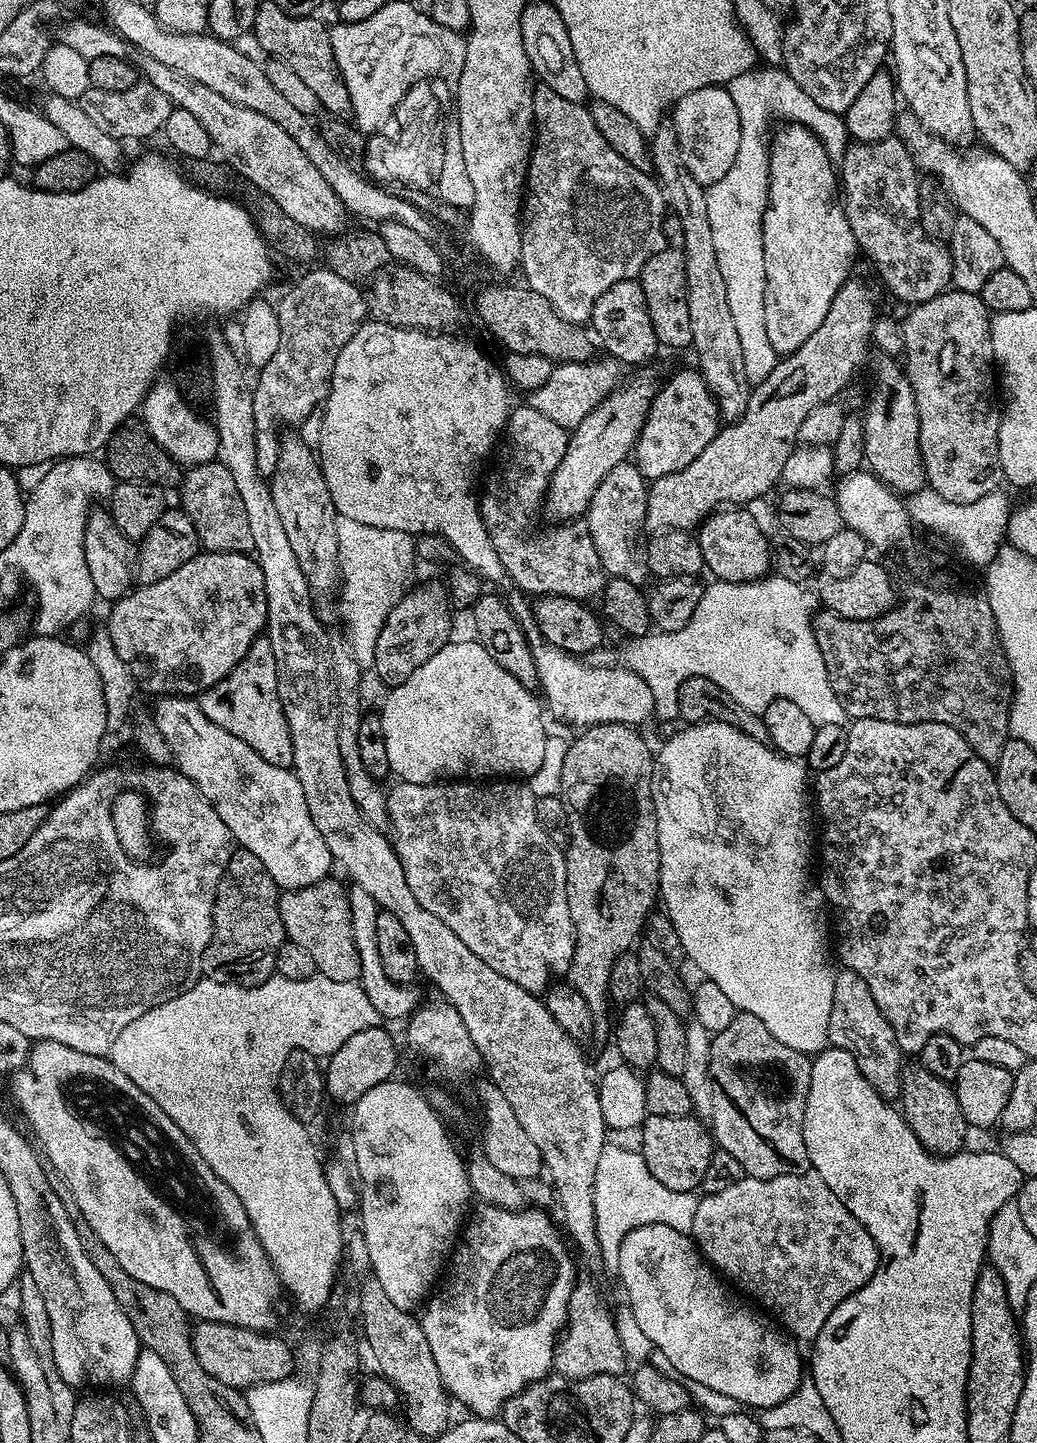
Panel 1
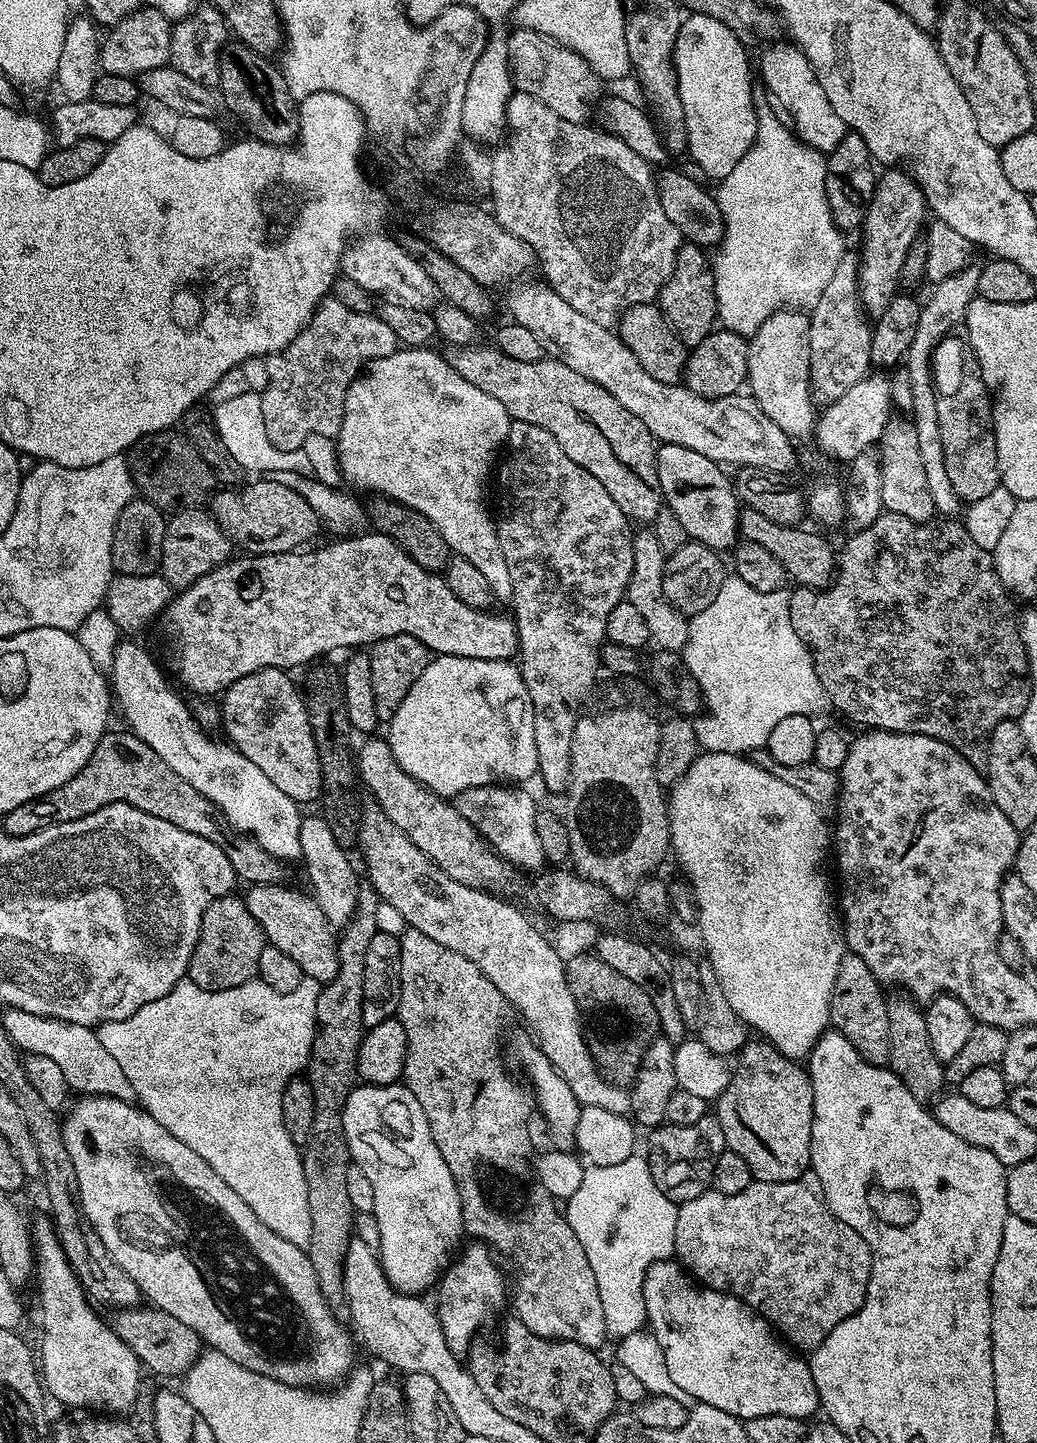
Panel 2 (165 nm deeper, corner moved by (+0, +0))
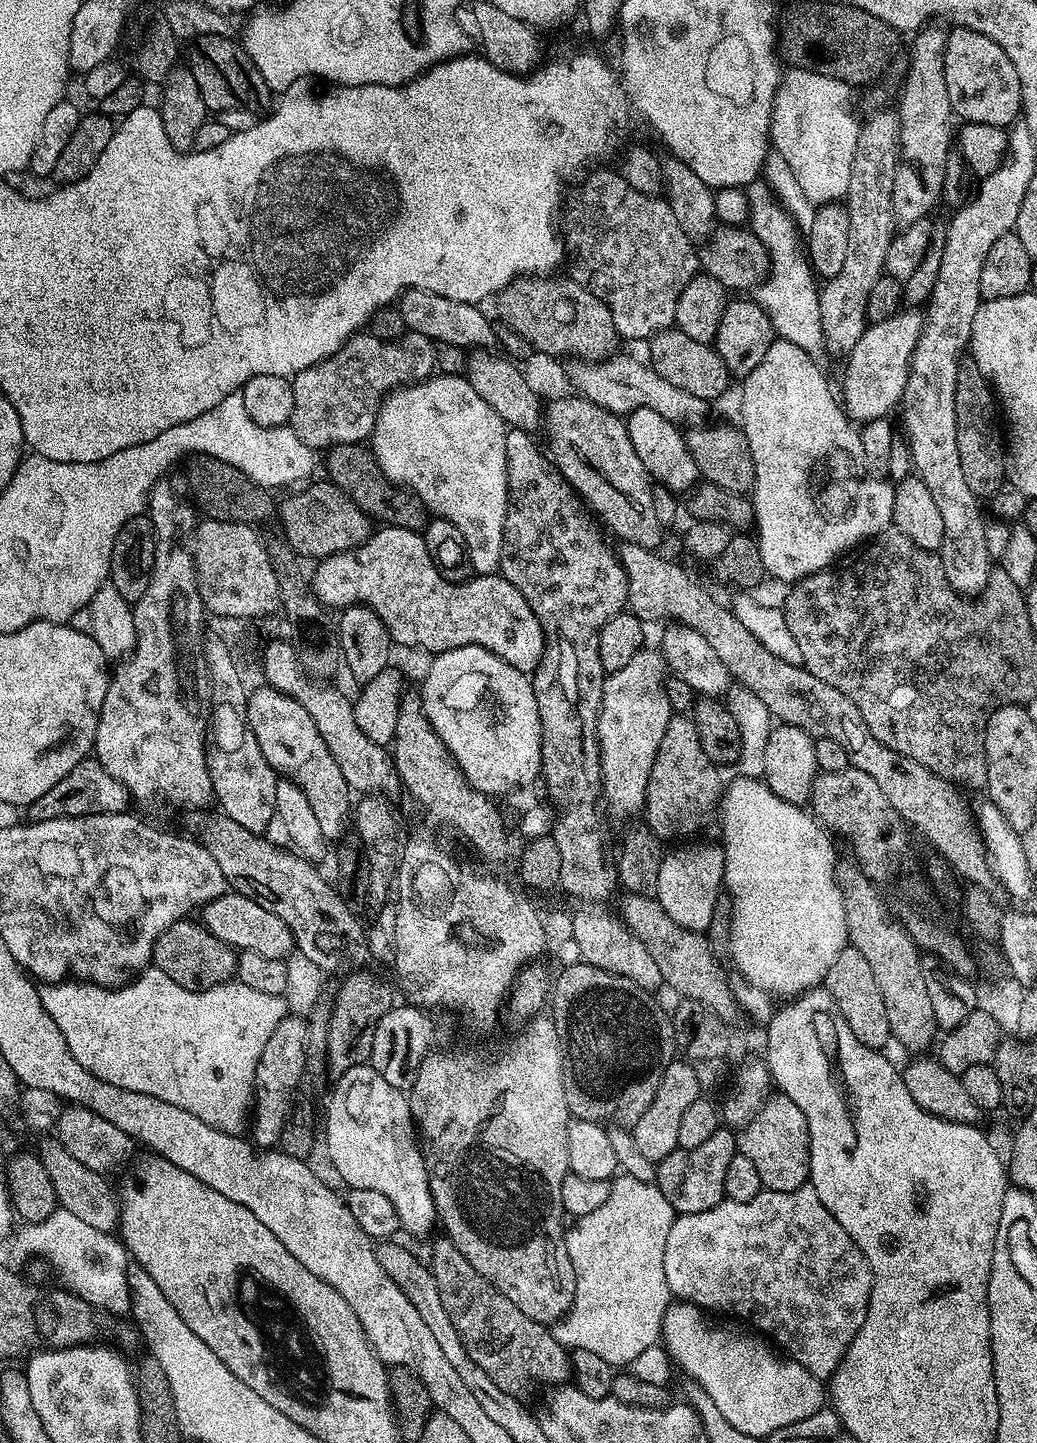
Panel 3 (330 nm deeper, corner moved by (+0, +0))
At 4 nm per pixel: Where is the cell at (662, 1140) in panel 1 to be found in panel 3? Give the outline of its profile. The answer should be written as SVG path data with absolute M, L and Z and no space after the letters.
M719 1126L702 1146L693 1149L678 1147L666 1158L659 1160L654 1183L677 1214L698 1214L718 1206L726 1198L726 1170L730 1166L730 1158L738 1154L736 1137L737 1133L731 1127Z

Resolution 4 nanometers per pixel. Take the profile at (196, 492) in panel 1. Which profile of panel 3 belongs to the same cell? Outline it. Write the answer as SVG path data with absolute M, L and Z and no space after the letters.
M311 484L288 494L293 496L286 497L284 501L279 501L278 520L284 523L284 536L289 546L298 555L309 556L312 562L359 548L372 535L373 521L337 484Z

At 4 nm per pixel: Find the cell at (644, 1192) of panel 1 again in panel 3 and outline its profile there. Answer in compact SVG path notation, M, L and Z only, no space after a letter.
M620 1174L611 1181L611 1186L606 1202L598 1210L579 1217L567 1233L576 1289L572 1309L552 1328L552 1336L569 1350L588 1350L613 1366L630 1366L646 1346L654 1346L661 1339L662 1318L670 1303L662 1254L666 1254L666 1238L678 1214L655 1183L638 1182L638 1178Z

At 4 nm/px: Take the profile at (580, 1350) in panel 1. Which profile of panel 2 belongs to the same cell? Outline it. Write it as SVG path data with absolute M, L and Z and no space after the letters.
M413 928L405 933L400 936L402 994L398 1013L408 1043L402 1083L418 1098L418 1106L422 1106L422 1114L430 1122L430 1134L434 1134L434 1142L442 1158L446 1158L450 1174L454 1174L454 1186L458 1186L462 1202L464 1231L469 1237L472 1235L473 1241L483 1241L489 1249L516 1264L516 1281L510 1284L510 1300L516 1303L515 1319L547 1340L569 1340L593 1350L603 1349L609 1335L590 1258L586 1258L578 1234L570 1230L568 1217L558 1200L542 1186L530 1158L528 1162L528 1119L532 1112L534 1116L534 1097L508 1073L500 1053L500 1027L510 1005L498 986L470 958L446 950L446 946Z

